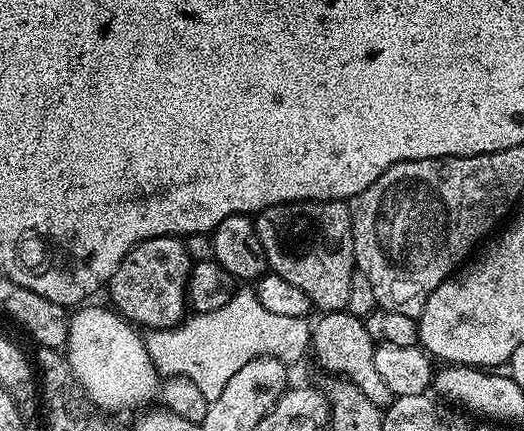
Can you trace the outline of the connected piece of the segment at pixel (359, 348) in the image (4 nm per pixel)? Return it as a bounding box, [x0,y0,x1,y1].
[312,311,395,409]

